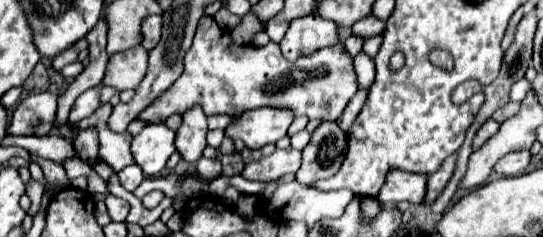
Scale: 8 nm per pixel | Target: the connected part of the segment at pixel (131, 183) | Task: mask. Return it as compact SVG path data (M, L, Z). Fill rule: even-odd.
M129 165L125 169L121 169L119 173L119 181L127 191L135 191L139 187L139 183L143 181L143 171L139 169L139 165Z

